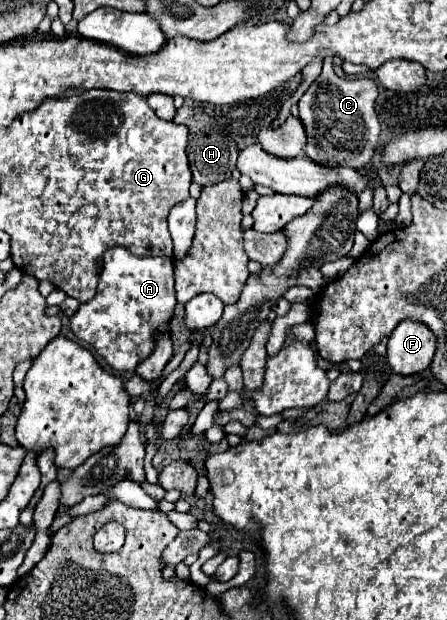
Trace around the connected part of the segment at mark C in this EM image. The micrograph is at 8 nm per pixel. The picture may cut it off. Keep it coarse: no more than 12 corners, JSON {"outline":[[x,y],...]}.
{"outline":[[323,62],[299,100],[305,156],[363,168],[379,142],[377,86]]}

